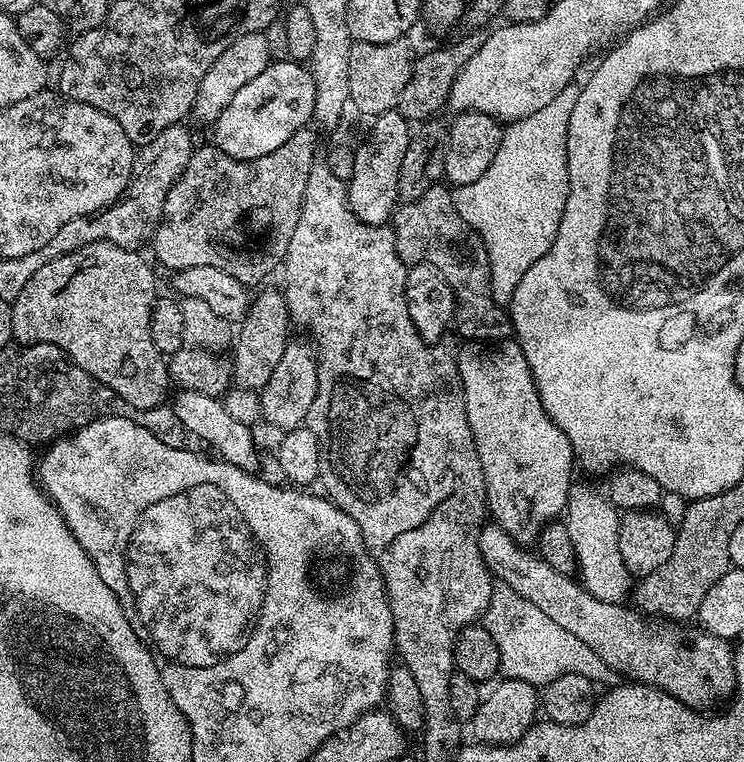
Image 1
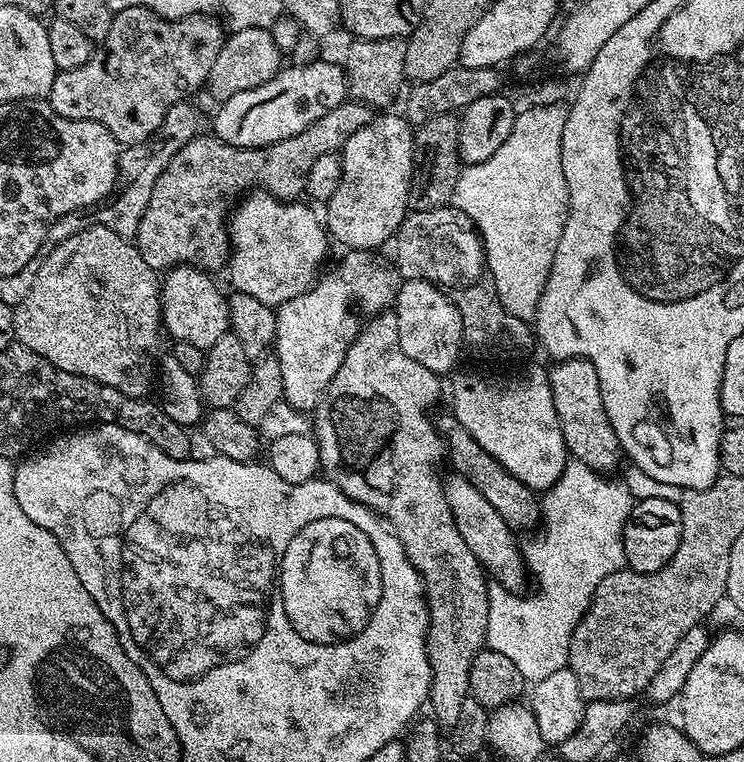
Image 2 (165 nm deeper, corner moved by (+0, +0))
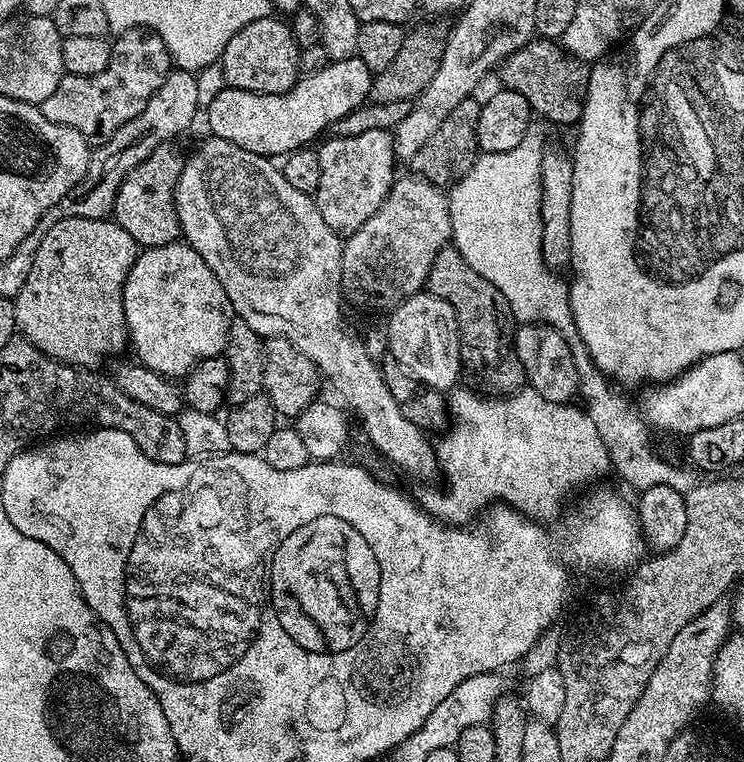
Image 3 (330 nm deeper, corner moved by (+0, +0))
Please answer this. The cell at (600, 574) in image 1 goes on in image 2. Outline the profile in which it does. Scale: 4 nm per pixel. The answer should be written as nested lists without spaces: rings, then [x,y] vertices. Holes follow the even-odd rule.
[[[569,459],[556,484],[543,493],[542,523],[535,533],[537,536],[522,544],[525,569],[531,579],[532,576],[536,579],[536,588],[540,592],[524,596],[503,590],[489,591],[487,647],[510,658],[525,682],[535,682],[567,668],[574,626],[578,626],[578,622],[591,608],[592,595],[598,582],[625,567],[624,527],[632,512],[634,499],[619,479],[612,479],[616,478],[609,478],[590,470],[590,466],[582,462]]]

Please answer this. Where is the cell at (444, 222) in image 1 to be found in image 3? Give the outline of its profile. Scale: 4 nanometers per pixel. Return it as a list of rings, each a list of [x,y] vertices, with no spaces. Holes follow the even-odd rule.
[[[446,246],[436,255],[430,266],[426,288],[432,295],[450,302],[454,310],[454,318],[460,331],[460,367],[463,375],[469,376],[473,380],[471,383],[481,393],[489,392],[484,394],[492,398],[507,398],[525,387],[526,377],[522,370],[522,362],[518,362],[518,354],[514,347],[512,311],[506,298],[502,298],[502,294],[498,292],[498,286],[486,282],[486,278],[482,278],[482,274],[478,274],[478,270],[474,270],[474,266],[470,266],[454,246]]]

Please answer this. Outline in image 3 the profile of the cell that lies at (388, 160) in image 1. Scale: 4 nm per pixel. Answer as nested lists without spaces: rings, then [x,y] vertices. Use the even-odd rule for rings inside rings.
[[[389,129],[366,130],[366,134],[332,136],[324,145],[319,145],[321,175],[318,190],[314,194],[319,213],[326,224],[339,236],[349,236],[359,230],[366,219],[377,212],[378,206],[388,196],[396,180],[396,138]]]

